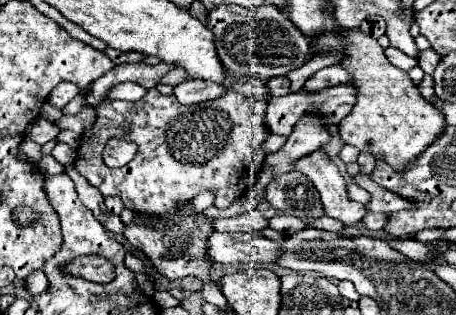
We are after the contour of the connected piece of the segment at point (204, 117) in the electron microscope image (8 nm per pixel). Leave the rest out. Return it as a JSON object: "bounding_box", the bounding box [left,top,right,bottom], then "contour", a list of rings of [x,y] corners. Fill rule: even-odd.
{"bounding_box":[76,88,270,216],"contour":[[[156,88],[148,90],[144,98],[138,102],[126,100],[102,100],[96,108],[96,122],[92,128],[84,130],[80,138],[80,148],[76,152],[76,168],[78,172],[96,186],[102,196],[120,196],[124,206],[132,212],[166,216],[170,210],[184,206],[200,192],[214,192],[216,208],[228,208],[238,196],[242,196],[252,184],[252,176],[262,166],[266,150],[262,148],[264,140],[270,136],[270,130],[264,124],[266,104],[262,100],[252,100],[248,96],[240,96],[234,92],[226,92],[224,98],[182,106],[176,96],[164,96]],[[110,138],[130,140],[138,146],[138,154],[134,160],[122,168],[108,168],[102,160],[102,150]]]}

